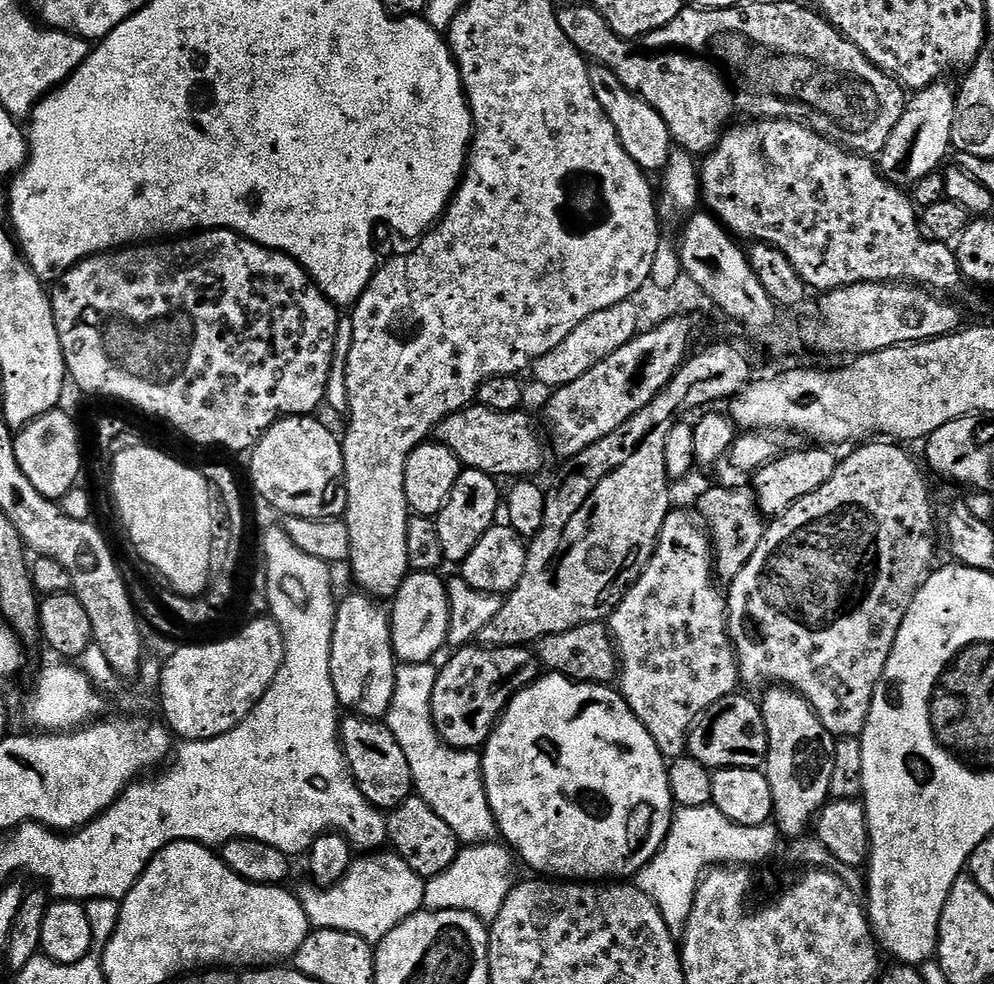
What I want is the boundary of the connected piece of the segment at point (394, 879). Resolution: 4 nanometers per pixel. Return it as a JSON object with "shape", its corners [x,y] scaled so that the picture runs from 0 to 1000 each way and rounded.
{"shape":[[[379,864],[373,868],[363,869],[355,873],[354,879],[350,881],[350,886],[339,896],[332,899],[331,902],[319,902],[309,900],[301,903],[300,910],[304,925],[308,925],[308,933],[315,944],[331,943],[332,945],[344,945],[364,953],[369,959],[379,960],[396,941],[400,941],[408,933],[412,933],[418,927],[424,926],[427,920],[428,891],[422,890],[404,871],[399,870],[397,865]]]}

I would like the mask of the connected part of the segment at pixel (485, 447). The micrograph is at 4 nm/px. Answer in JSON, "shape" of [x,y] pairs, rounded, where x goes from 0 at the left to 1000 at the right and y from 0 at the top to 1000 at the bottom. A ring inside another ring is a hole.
{"shape":[[[479,409],[476,410],[474,413],[470,415],[466,415],[465,417],[461,417],[457,421],[453,421],[446,427],[445,430],[441,434],[439,434],[437,440],[437,447],[438,450],[447,451],[452,457],[458,461],[461,466],[463,467],[464,473],[467,476],[476,476],[477,478],[485,478],[489,482],[493,482],[494,484],[500,486],[506,486],[506,484],[515,484],[514,486],[535,486],[538,485],[540,482],[538,480],[543,480],[547,476],[547,455],[549,459],[549,451],[548,448],[545,446],[545,439],[539,436],[539,431],[537,428],[534,427],[533,424],[527,420],[527,417],[520,417],[518,419],[506,419],[505,417],[493,417],[492,415],[487,415],[483,412],[483,410]]]}

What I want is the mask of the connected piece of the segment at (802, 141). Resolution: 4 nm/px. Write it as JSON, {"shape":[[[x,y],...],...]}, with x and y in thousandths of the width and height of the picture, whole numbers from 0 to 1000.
{"shape":[[[763,122],[760,124],[744,124],[733,134],[729,133],[721,144],[719,150],[707,160],[702,171],[704,180],[704,194],[706,203],[711,214],[716,217],[735,237],[737,241],[745,245],[764,246],[767,248],[778,248],[803,274],[803,278],[809,284],[814,294],[825,293],[826,298],[837,296],[839,293],[850,293],[856,289],[888,289],[890,287],[916,287],[923,291],[929,291],[935,295],[941,295],[946,299],[958,297],[965,289],[968,289],[966,279],[966,268],[962,264],[962,257],[951,245],[935,242],[927,229],[927,221],[920,206],[919,200],[913,199],[904,187],[896,187],[889,176],[874,160],[864,154],[854,154],[852,150],[826,138],[818,130],[799,122]]]}

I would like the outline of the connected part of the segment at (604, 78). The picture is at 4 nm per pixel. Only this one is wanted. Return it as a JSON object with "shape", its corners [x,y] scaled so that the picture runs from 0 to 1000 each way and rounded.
{"shape":[[[597,64],[592,74],[594,83],[598,87],[598,96],[606,112],[614,120],[630,157],[634,157],[634,161],[638,161],[638,165],[642,165],[642,169],[647,171],[649,176],[667,176],[678,150],[673,123],[668,122],[666,116],[662,116],[662,112],[655,110],[643,96],[635,93],[622,79],[622,75],[618,75],[618,71],[614,71],[608,65]]]}

